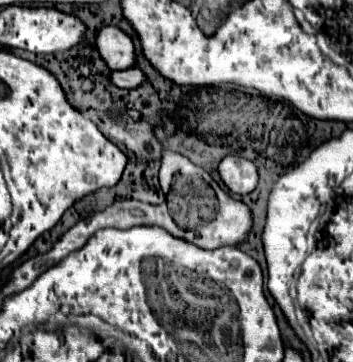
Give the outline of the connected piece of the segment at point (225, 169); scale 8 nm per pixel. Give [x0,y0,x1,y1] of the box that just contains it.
[220,156,258,194]

